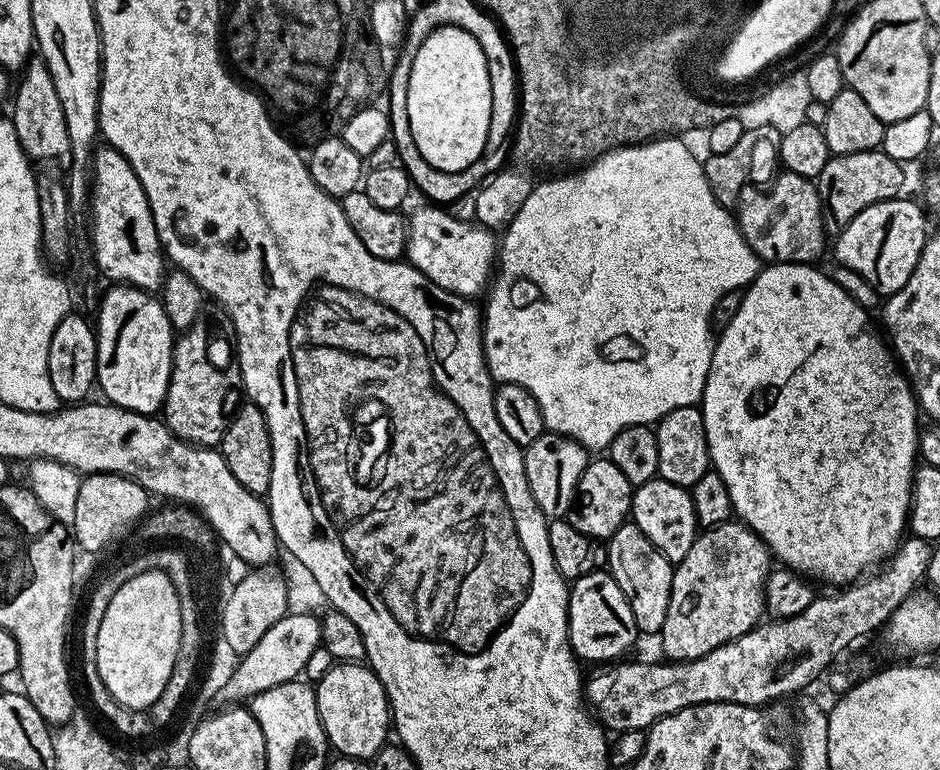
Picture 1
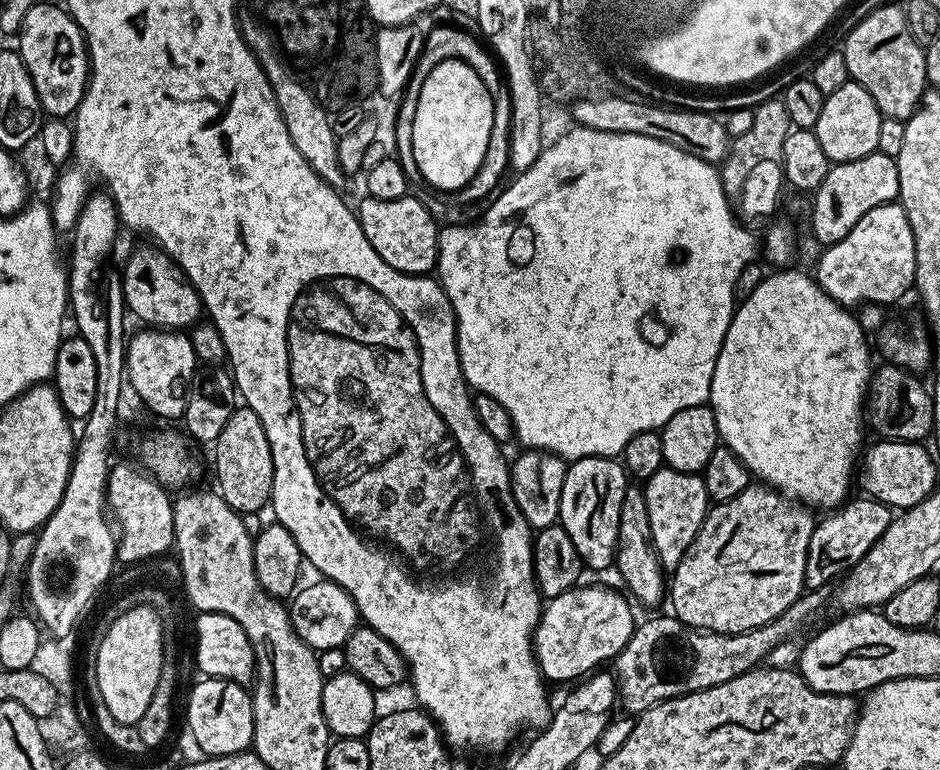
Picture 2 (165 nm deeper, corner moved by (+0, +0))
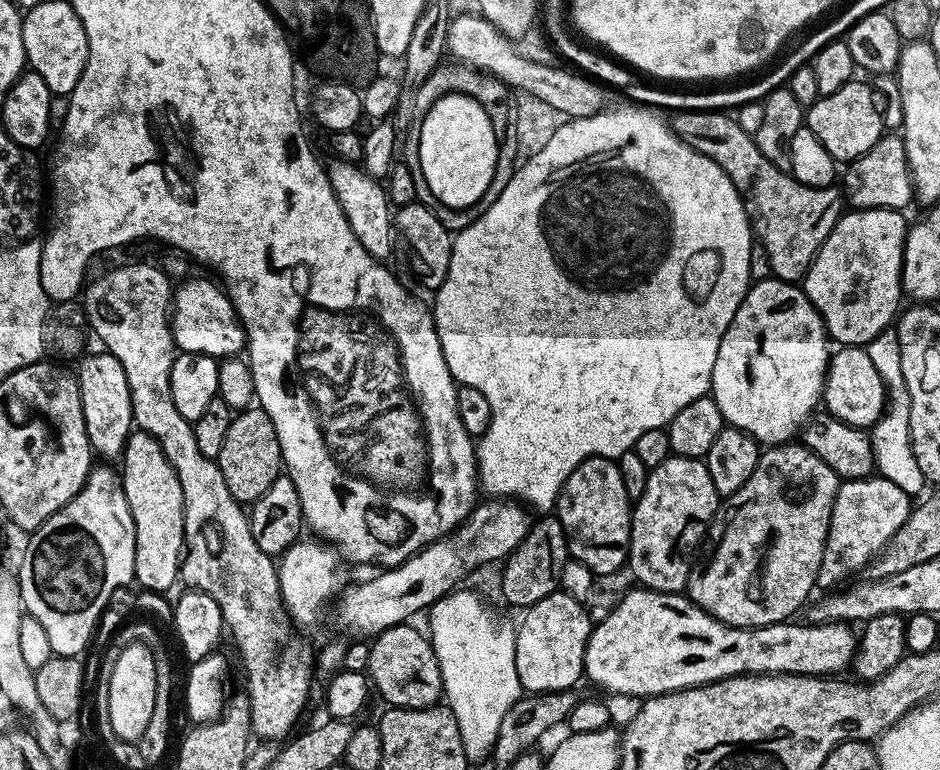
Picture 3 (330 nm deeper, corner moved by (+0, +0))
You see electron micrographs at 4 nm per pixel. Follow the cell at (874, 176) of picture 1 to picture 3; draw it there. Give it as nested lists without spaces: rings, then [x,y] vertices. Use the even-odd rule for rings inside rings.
[[[885,134],[881,136],[866,154],[847,165],[842,172],[842,195],[853,209],[857,208],[895,208],[907,209],[908,203],[913,203],[914,189],[912,175],[906,158],[906,146],[903,135]]]

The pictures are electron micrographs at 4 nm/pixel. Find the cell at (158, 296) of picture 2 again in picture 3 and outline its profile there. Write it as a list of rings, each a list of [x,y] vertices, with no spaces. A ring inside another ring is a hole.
[[[188,280],[175,289],[170,313],[172,337],[180,352],[201,352],[207,356],[223,358],[225,356],[240,356],[245,351],[244,326],[237,316],[232,300],[219,283],[211,284],[208,280]]]

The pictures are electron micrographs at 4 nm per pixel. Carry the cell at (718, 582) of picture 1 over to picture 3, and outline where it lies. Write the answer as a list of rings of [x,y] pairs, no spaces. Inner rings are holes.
[[[803,443],[765,447],[758,466],[754,466],[754,474],[746,478],[746,486],[723,501],[715,520],[708,525],[708,535],[688,579],[688,599],[714,618],[735,628],[783,624],[795,617],[792,615],[800,607],[805,607],[804,599],[817,587],[816,575],[841,481],[841,477]]]

